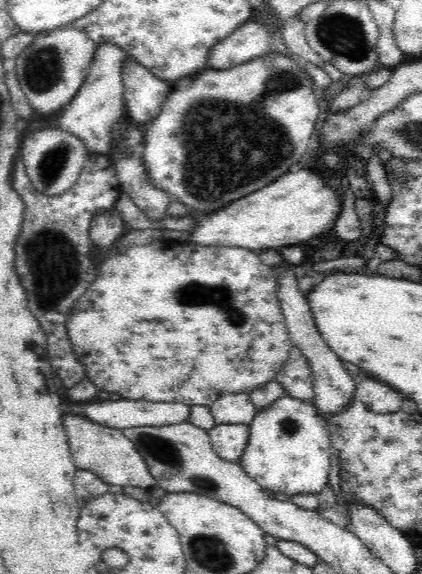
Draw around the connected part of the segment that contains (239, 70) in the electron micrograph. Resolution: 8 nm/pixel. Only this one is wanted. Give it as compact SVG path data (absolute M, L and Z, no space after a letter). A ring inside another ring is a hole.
M273 50L228 69L202 70L189 88L171 90L161 112L143 127L143 163L149 181L189 210L193 208L203 214L225 208L229 202L267 186L281 174L287 174L307 152L319 116L319 96L313 88L313 79L300 59Z

